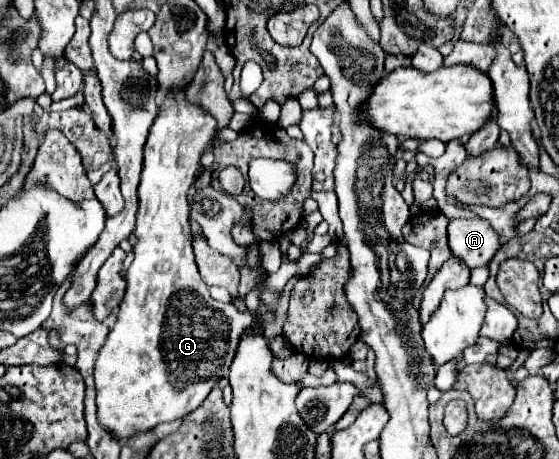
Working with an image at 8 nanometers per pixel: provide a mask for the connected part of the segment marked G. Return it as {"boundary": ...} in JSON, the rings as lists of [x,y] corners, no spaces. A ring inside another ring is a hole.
{"boundary":[[[187,87],[185,91],[167,91],[161,105],[159,105],[159,115],[157,119],[153,121],[151,125],[151,131],[149,131],[149,137],[147,137],[147,143],[145,143],[145,161],[143,161],[143,173],[141,173],[141,183],[139,183],[139,211],[137,211],[137,227],[135,227],[135,237],[137,237],[137,243],[135,243],[135,259],[131,263],[131,267],[127,269],[125,273],[125,279],[127,279],[127,293],[121,301],[121,307],[119,307],[119,313],[117,313],[117,323],[115,327],[109,331],[107,339],[105,339],[105,345],[101,347],[99,351],[99,357],[97,357],[97,363],[95,363],[95,387],[97,387],[97,417],[99,417],[99,423],[111,431],[115,437],[119,439],[127,439],[131,437],[133,433],[137,431],[149,431],[153,429],[155,425],[159,423],[165,423],[165,421],[175,421],[179,417],[185,417],[187,413],[195,411],[203,401],[205,397],[211,393],[211,389],[225,377],[229,375],[229,367],[233,363],[233,355],[237,353],[237,343],[241,341],[241,335],[245,331],[245,327],[249,327],[253,323],[253,317],[245,311],[237,311],[233,303],[217,303],[211,299],[209,295],[209,285],[201,279],[199,271],[197,271],[197,265],[195,265],[195,259],[193,259],[193,247],[191,247],[191,227],[189,227],[189,203],[187,203],[187,191],[189,187],[193,185],[193,179],[195,175],[199,173],[201,169],[201,159],[203,159],[203,153],[213,145],[213,139],[215,139],[215,129],[217,129],[217,121],[205,111],[201,109],[199,105],[193,105],[189,103],[187,99]]]}

